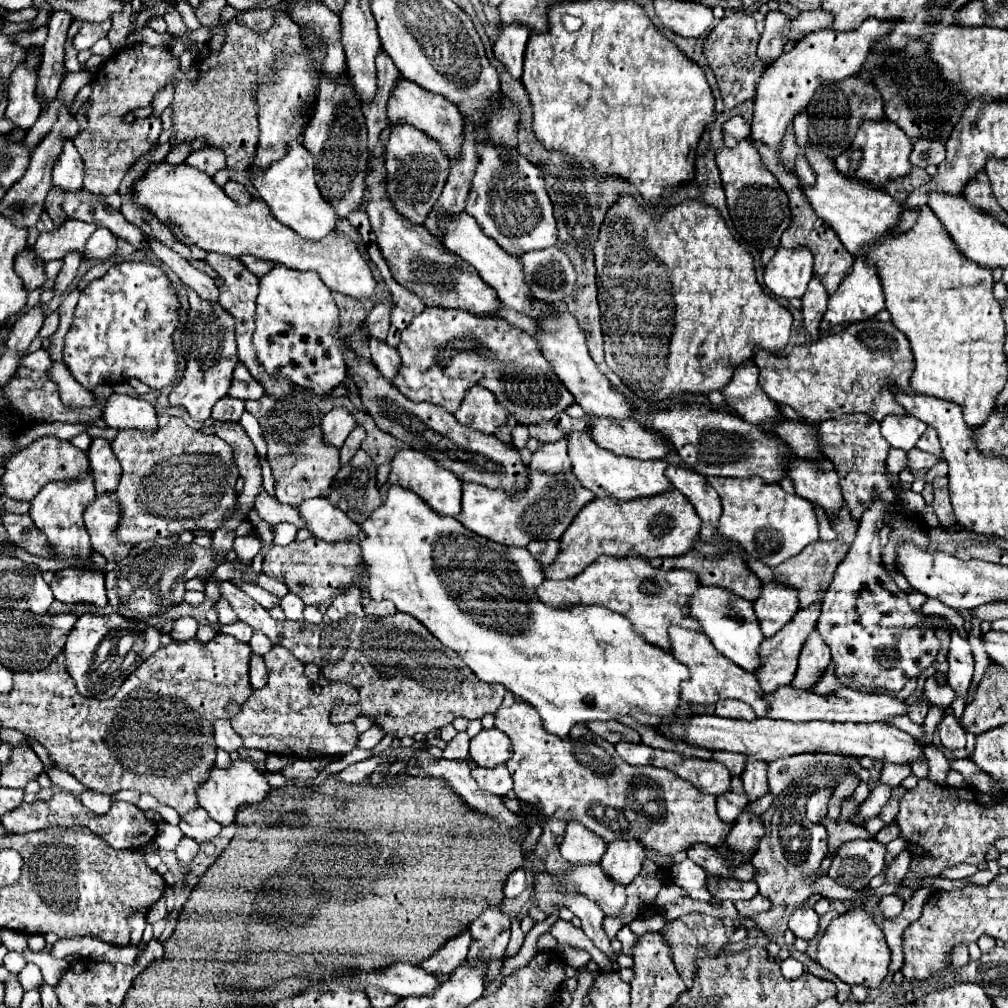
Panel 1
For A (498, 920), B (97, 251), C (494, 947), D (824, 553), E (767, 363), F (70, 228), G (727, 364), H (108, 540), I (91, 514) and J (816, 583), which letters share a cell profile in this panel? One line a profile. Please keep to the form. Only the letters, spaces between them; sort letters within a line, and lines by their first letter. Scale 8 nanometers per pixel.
A C
B
D J
E
F
G
H I

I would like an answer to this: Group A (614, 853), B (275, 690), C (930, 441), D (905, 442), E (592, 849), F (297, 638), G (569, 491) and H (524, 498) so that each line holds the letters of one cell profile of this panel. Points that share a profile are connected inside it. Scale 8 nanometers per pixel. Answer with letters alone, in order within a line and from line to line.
A
B
C
D
E
F
G H

